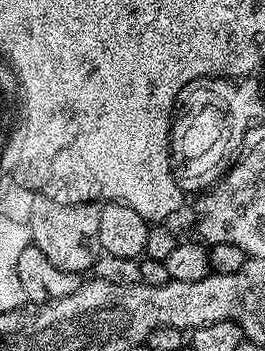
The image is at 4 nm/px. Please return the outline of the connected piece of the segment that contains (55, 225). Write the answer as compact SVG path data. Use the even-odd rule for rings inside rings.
M42 194L36 195L36 200L31 204L31 217L26 217L25 220L27 227L31 229L31 244L41 250L41 254L45 254L45 258L49 258L53 266L61 266L61 270L90 273L101 255L99 209L100 205L95 202L65 204L62 199L50 200Z

